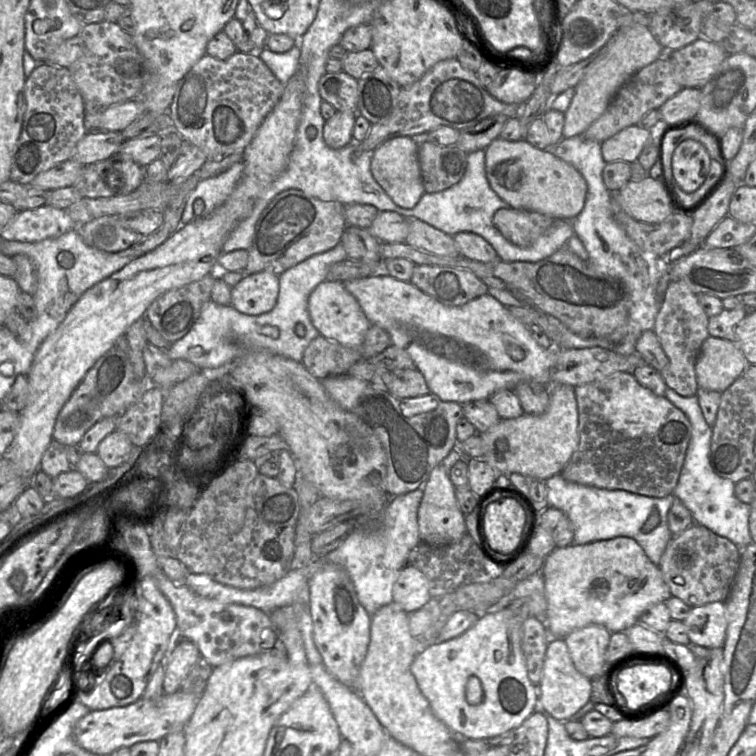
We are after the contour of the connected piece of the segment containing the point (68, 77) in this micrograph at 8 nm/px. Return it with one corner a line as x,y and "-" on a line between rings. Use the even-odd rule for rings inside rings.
39,63
31,75
26,78
25,102
26,110
21,133
12,154
10,180
21,185
30,185
38,174
72,158
78,142
86,134
84,126
85,102
70,70
48,63

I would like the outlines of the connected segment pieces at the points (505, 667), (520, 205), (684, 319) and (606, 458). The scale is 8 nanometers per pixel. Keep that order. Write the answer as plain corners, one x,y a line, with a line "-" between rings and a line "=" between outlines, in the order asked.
518,598
497,612
486,612
478,617
461,635
425,645
410,666
435,717
469,739
492,738
515,729
539,707
538,690
528,678
521,648
522,624
529,617
529,598
=
498,137
485,149
485,170
493,191
512,208
538,212
555,220
572,220
584,208
584,177
550,149
537,149
526,140
507,141
=
671,281
656,316
653,331
669,360
668,365
659,373
667,387
683,397
696,395
699,390
695,364
703,342
710,336
708,322
709,317
701,307
698,295
684,282
=
617,372
574,388
578,409
579,442
562,477
573,483
608,490
625,490
648,497
672,495
691,439
686,415
665,396
655,395
639,384
631,372

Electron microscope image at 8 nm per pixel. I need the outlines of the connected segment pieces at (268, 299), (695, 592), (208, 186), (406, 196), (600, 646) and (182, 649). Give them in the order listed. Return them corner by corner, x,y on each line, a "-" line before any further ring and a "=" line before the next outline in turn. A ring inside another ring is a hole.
268,271
246,275
230,292
232,307
243,314
258,316
275,307
279,276
=
693,523
686,530
672,536
658,566
671,596
693,608
712,602
725,602
738,571
740,553
741,549
727,538
=
241,161
217,176
200,181
188,196
181,216
181,225
188,224
197,218
193,209
193,204
197,199
201,199
205,203
201,217
210,215
224,204
239,182
243,170
244,164
=
409,136
393,137
372,153
371,173
393,202
402,208
413,208
425,193
418,160
419,145
=
588,625
572,631
563,638
570,658
582,675
592,680
602,676
611,632
601,625
=
188,639
178,642
167,659
163,690
165,694
174,694
180,690
180,685
192,666
201,658
199,649

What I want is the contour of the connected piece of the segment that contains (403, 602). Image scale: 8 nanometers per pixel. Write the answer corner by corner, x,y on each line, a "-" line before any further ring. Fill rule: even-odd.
406,565
392,586
392,599
407,614
420,609
431,599
425,575
417,568

